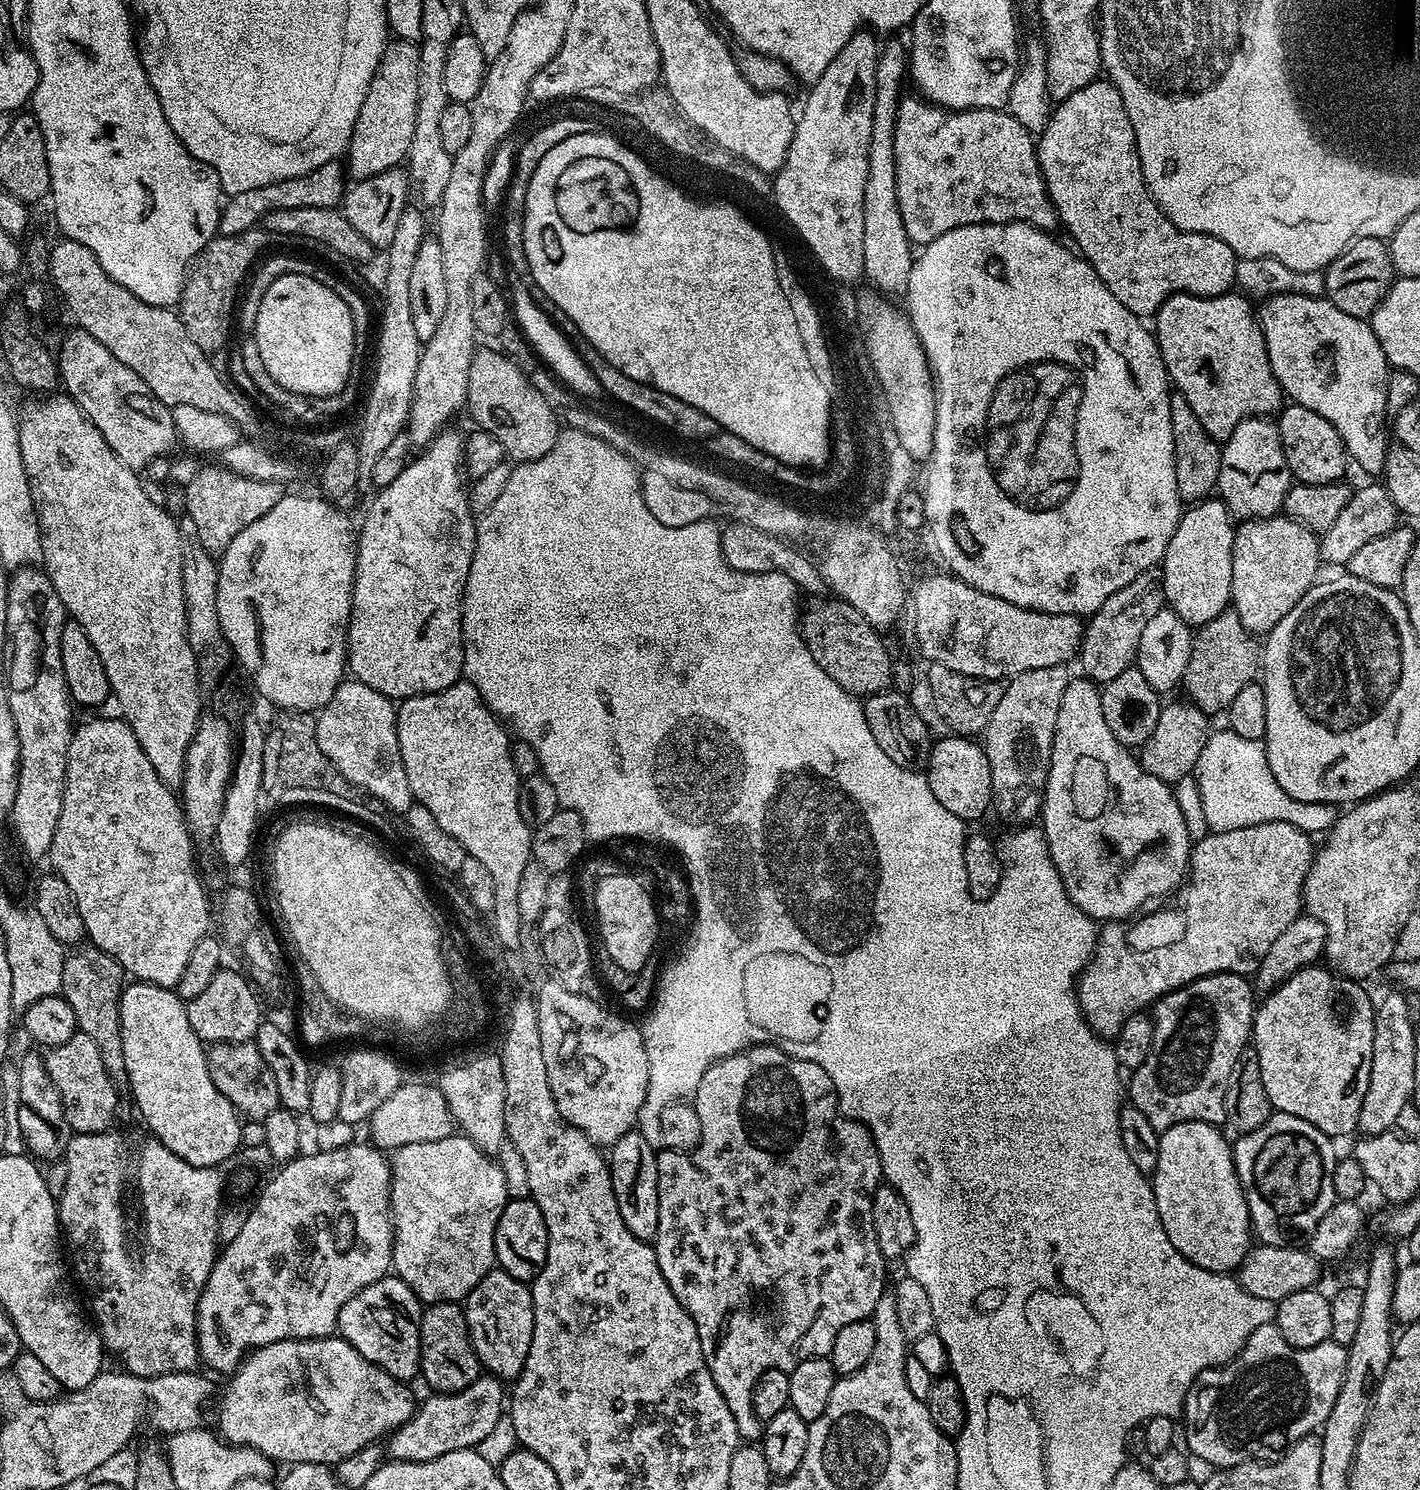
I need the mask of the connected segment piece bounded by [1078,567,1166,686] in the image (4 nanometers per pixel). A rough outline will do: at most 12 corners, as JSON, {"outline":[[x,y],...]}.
{"outline":[[1147,568],[1087,621],[1083,675],[1102,686],[1133,667],[1143,628],[1165,604]]}

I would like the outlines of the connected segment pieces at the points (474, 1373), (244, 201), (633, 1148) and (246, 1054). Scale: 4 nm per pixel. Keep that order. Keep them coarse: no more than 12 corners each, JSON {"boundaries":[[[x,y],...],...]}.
{"boundaries":[[[459,1303],[420,1318],[420,1376],[433,1393],[482,1375]],[[332,161],[298,178],[244,190],[217,231],[251,231],[270,210],[339,207],[346,172]],[[638,1130],[607,1157],[630,1234],[658,1234],[658,1152]],[[255,1043],[207,1049],[210,1082],[245,1121],[281,1107]]]}

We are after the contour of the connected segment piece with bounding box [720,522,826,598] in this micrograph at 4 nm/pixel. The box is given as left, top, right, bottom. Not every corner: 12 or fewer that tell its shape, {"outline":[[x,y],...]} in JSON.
{"outline":[[756,526],[720,528],[725,562],[735,572],[766,574],[770,566],[797,589],[826,592],[815,559]]}

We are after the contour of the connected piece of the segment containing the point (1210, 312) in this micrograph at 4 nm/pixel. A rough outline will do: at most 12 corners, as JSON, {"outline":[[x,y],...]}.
{"outline":[[1249,297],[1164,301],[1156,344],[1217,442],[1286,400]]}

